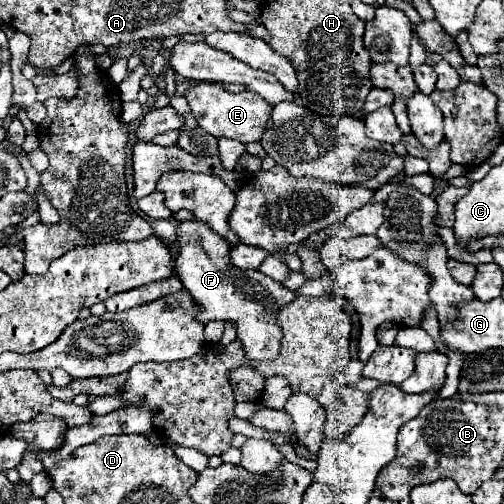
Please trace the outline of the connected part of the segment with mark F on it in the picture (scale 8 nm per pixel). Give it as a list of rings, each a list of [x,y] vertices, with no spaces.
[[[186,220],[178,224],[178,244],[180,254],[176,256],[176,270],[184,288],[200,304],[198,320],[222,320],[232,322],[236,328],[236,338],[244,346],[248,360],[274,360],[280,354],[282,328],[278,326],[278,310],[296,294],[284,288],[280,282],[250,270],[240,270],[230,264],[230,244],[216,236],[206,224],[198,220]]]

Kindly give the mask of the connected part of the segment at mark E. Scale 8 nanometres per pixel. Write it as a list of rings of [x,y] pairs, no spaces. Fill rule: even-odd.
[[[200,82],[196,86],[190,88],[190,92],[186,94],[186,100],[192,108],[192,114],[196,118],[196,122],[210,132],[212,136],[226,136],[238,142],[258,142],[262,138],[262,134],[266,132],[266,124],[270,120],[272,114],[272,106],[266,104],[266,100],[258,94],[252,92],[240,92],[240,94],[230,94],[226,90],[222,90],[218,84],[208,84],[208,82]]]

